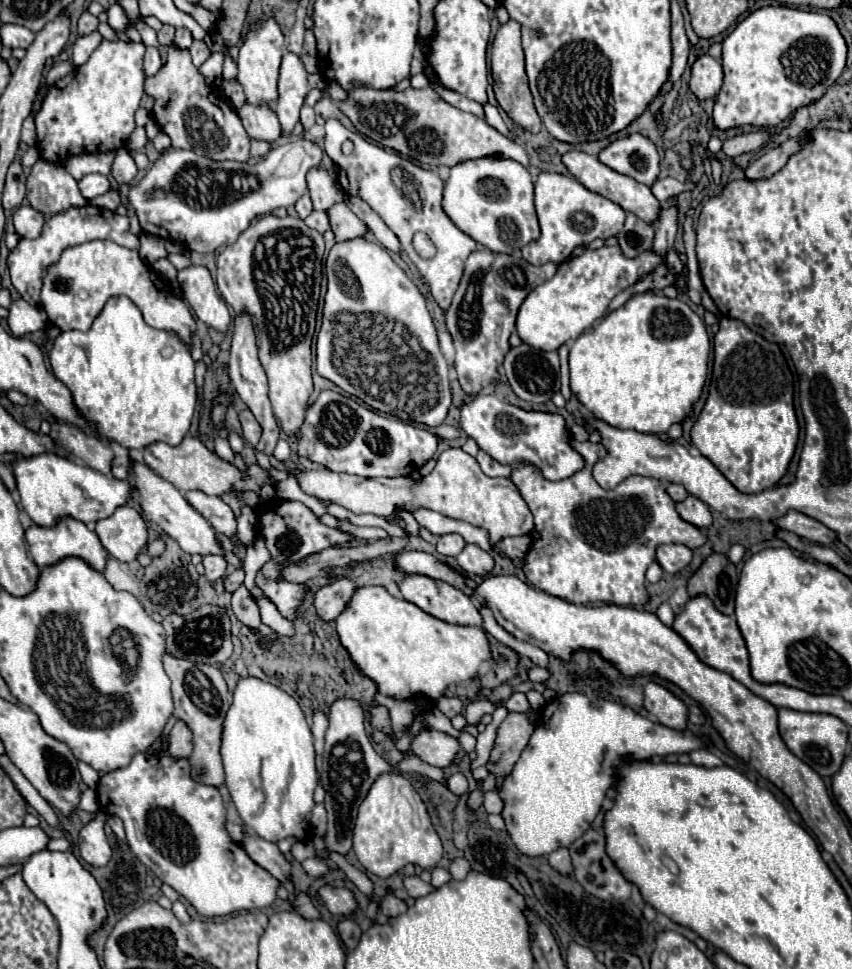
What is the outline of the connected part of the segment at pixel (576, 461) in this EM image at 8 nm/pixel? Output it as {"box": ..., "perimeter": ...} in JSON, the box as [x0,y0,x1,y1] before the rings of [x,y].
{"box":[461,394,585,480],"perimeter":[[[475,394],[471,402],[461,404],[461,428],[481,450],[501,464],[529,462],[535,464],[547,480],[563,480],[585,466],[585,460],[567,444],[565,420],[559,414],[525,412],[511,404],[503,404],[493,394]]]}

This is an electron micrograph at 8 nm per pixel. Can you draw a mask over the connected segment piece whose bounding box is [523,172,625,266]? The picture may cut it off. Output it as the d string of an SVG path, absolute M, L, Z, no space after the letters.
M555 172L539 174L535 182L535 208L541 236L539 240L533 240L523 248L523 258L535 266L541 266L545 262L565 262L575 246L589 244L595 238L607 240L615 236L625 222L625 210L619 204L587 190L573 176Z

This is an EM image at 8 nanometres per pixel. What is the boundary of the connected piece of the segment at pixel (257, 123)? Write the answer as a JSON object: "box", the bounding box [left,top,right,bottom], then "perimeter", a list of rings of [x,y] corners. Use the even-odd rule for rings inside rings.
{"box":[237,102,281,142],"perimeter":[[[247,102],[237,110],[237,114],[251,138],[267,140],[267,142],[275,142],[281,138],[281,128],[271,108]]]}

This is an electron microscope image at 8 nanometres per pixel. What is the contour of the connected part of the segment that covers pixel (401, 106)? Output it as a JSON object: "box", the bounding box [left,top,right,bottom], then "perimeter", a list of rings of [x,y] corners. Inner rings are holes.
{"box":[337,86,529,168],"perimeter":[[[409,86],[403,92],[391,88],[351,88],[347,90],[347,98],[337,102],[337,106],[363,136],[371,138],[379,146],[393,148],[395,152],[431,168],[437,168],[441,164],[455,166],[457,162],[489,154],[513,158],[523,166],[529,166],[527,152],[515,140],[505,138],[485,120],[459,108],[453,108],[451,104],[441,100],[441,96],[437,96],[431,86],[421,90]]]}

